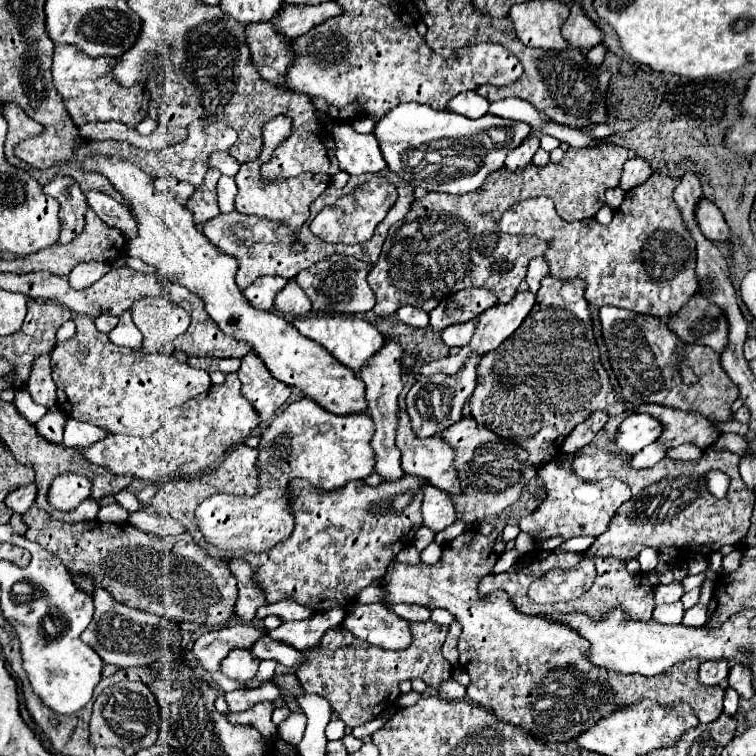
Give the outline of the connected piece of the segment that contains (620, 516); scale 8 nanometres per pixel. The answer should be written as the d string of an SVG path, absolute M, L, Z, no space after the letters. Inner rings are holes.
M592 444L582 448L572 460L574 472L587 482L602 478L618 478L632 488L632 500L618 508L610 522L610 528L596 538L596 542L584 552L578 566L570 569L554 568L532 582L528 597L537 604L568 602L580 598L592 586L592 568L596 556L614 556L620 560L638 558L644 548L656 548L662 554L676 558L678 554L712 554L726 544L734 544L750 528L750 516L754 508L754 492L746 488L738 474L740 456L730 450L706 448L700 460L672 460L664 458L656 466L646 470L636 470L630 466L630 456L614 454L610 450L600 450ZM710 470L722 470L730 476L728 494L718 500L708 492L706 474Z

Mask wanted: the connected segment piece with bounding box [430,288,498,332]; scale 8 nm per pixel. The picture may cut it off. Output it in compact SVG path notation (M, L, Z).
M486 288L460 290L456 294L448 296L446 300L442 300L430 312L430 328L440 332L452 324L468 322L496 304L498 304L498 300L492 290L486 290Z

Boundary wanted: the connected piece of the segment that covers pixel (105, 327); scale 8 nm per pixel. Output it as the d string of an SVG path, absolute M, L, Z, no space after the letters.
M102 314L102 316L96 318L96 326L98 326L98 330L100 330L100 332L106 332L106 334L108 334L112 328L116 328L118 322L120 322L119 317L106 316L106 314Z

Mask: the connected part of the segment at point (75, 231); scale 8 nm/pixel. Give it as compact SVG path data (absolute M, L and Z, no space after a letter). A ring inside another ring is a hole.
M58 176L44 186L44 192L50 194L60 202L60 220L62 232L58 244L72 242L84 230L84 214L88 208L86 196L82 194L80 186L66 176Z

